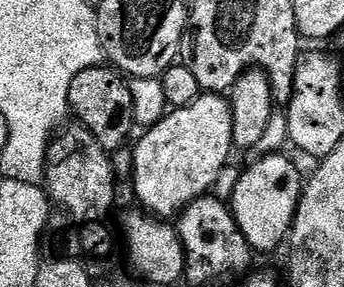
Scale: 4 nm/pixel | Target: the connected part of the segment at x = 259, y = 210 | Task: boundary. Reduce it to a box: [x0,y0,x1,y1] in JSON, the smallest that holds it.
[228,153,304,251]

